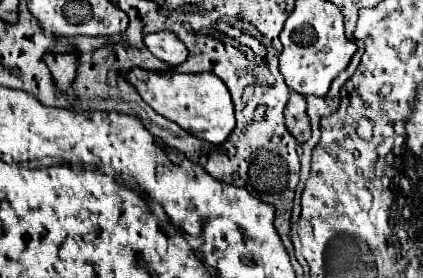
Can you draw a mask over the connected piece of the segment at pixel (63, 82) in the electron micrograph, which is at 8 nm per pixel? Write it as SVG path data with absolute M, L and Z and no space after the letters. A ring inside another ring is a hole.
M47 52L43 56L47 68L51 70L53 74L53 80L57 82L57 88L59 90L67 90L73 80L75 80L75 74L77 74L77 64L79 64L79 58L75 52L71 54L53 54L53 52Z

